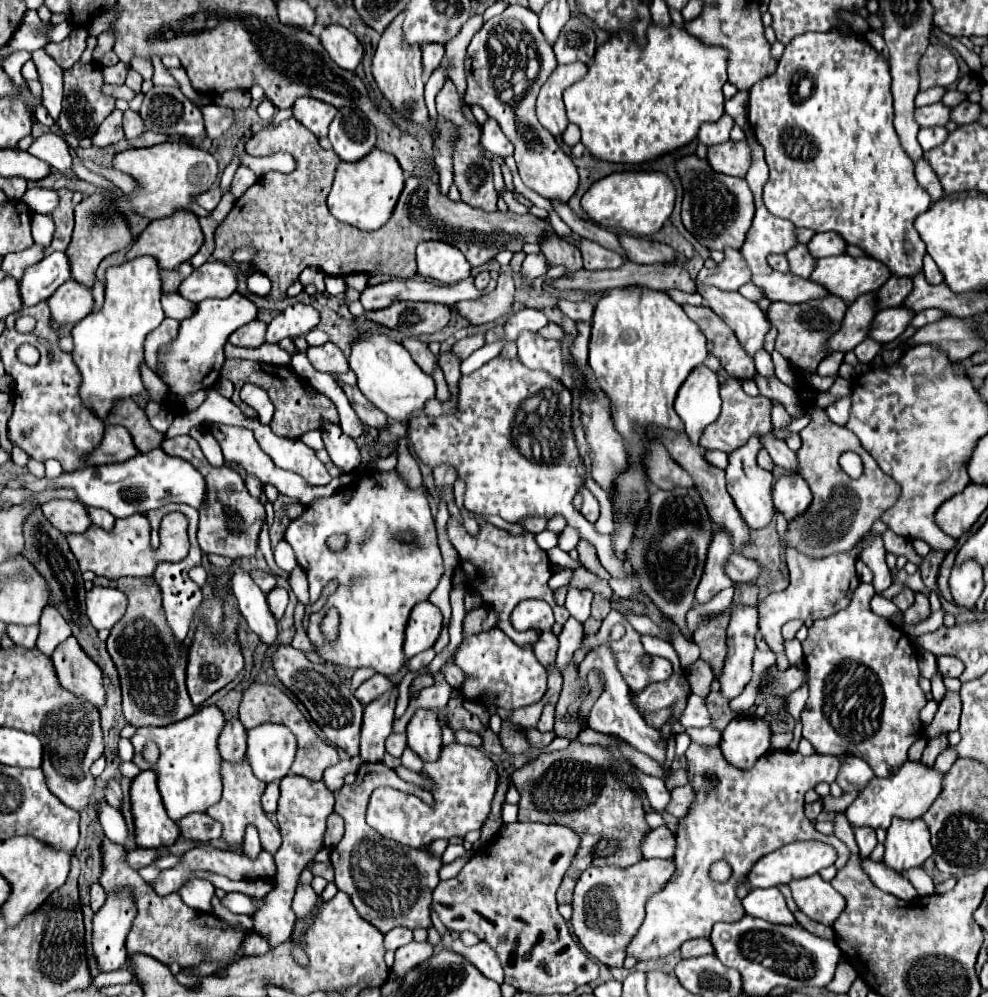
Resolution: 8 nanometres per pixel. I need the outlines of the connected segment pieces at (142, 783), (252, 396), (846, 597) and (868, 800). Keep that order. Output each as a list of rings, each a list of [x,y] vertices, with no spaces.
[[[153,769],[141,771],[133,779],[131,809],[139,847],[171,847],[179,839],[179,825],[165,813]]]
[[[247,383],[245,384],[240,392],[240,397],[249,407],[253,407],[257,411],[258,418],[263,423],[269,423],[271,417],[273,417],[273,401],[269,399],[269,393],[265,393],[262,388]]]
[[[857,547],[851,553],[837,553],[831,557],[813,559],[813,557],[801,555],[795,549],[787,549],[787,567],[791,573],[791,585],[781,593],[771,593],[757,607],[759,609],[761,635],[775,655],[785,651],[781,627],[787,621],[831,617],[831,613],[837,613],[851,603],[853,589],[861,583],[857,577],[857,571],[855,571],[855,553],[857,553]]]
[[[907,761],[907,765],[903,765],[903,769],[895,773],[895,777],[887,779],[875,777],[871,785],[867,785],[867,789],[863,789],[863,793],[859,793],[857,799],[847,807],[845,817],[853,827],[871,827],[871,829],[889,829],[895,817],[905,821],[919,819],[937,799],[941,791],[941,779],[943,775],[937,773],[935,769],[929,769],[915,761]]]

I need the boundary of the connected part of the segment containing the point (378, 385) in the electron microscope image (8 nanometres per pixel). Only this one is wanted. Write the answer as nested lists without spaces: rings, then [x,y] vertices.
[[[363,335],[359,341],[355,341],[349,367],[355,371],[357,387],[367,397],[367,401],[371,401],[371,405],[383,411],[389,419],[409,423],[411,413],[421,411],[425,403],[435,397],[433,377],[423,373],[407,349],[387,335]]]

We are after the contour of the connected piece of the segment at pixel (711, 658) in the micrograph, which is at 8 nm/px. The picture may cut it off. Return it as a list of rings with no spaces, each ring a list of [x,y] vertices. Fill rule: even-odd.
[[[729,611],[711,619],[709,623],[701,623],[693,633],[693,643],[699,647],[701,659],[711,665],[715,679],[719,679],[721,675],[725,653],[727,653],[727,645],[725,645],[727,617],[729,617]]]

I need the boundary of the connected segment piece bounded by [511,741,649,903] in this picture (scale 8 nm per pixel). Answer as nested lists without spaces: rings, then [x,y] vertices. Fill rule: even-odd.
[[[573,741],[567,749],[539,755],[535,761],[511,773],[513,785],[521,795],[521,823],[557,823],[573,829],[581,837],[575,859],[557,891],[557,903],[571,903],[573,887],[585,869],[605,865],[625,869],[641,859],[639,843],[649,831],[643,803],[635,791],[613,777],[609,759],[611,755],[599,745],[581,745]]]

